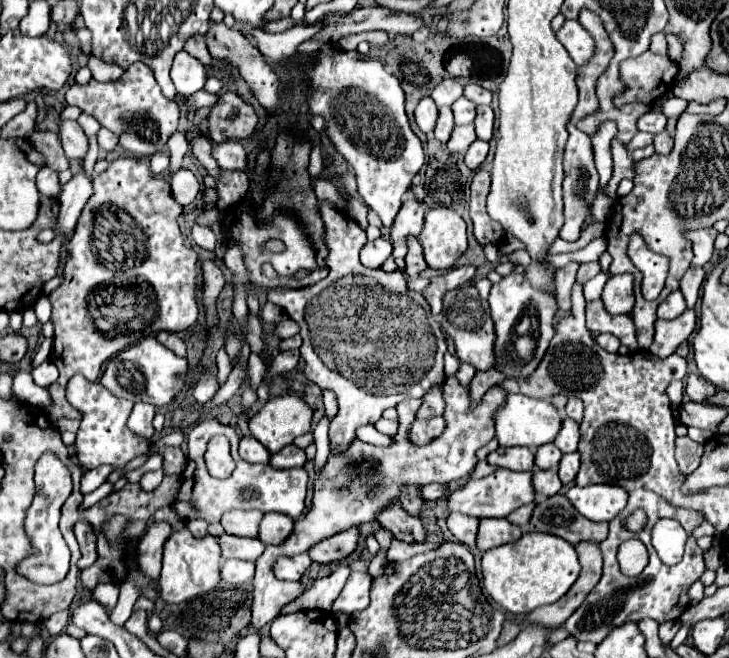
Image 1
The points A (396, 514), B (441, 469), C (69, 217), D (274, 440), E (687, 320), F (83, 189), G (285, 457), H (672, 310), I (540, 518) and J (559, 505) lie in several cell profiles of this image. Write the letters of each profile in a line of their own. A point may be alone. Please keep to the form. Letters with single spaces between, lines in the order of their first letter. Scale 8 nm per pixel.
A
B
C F
D
E
G
H
I J

